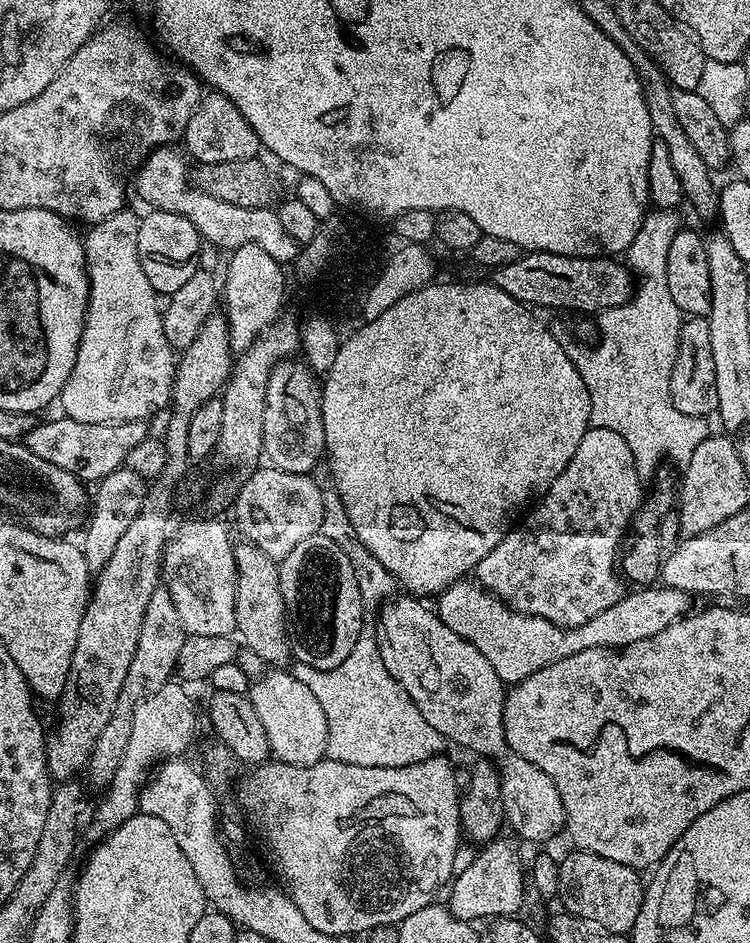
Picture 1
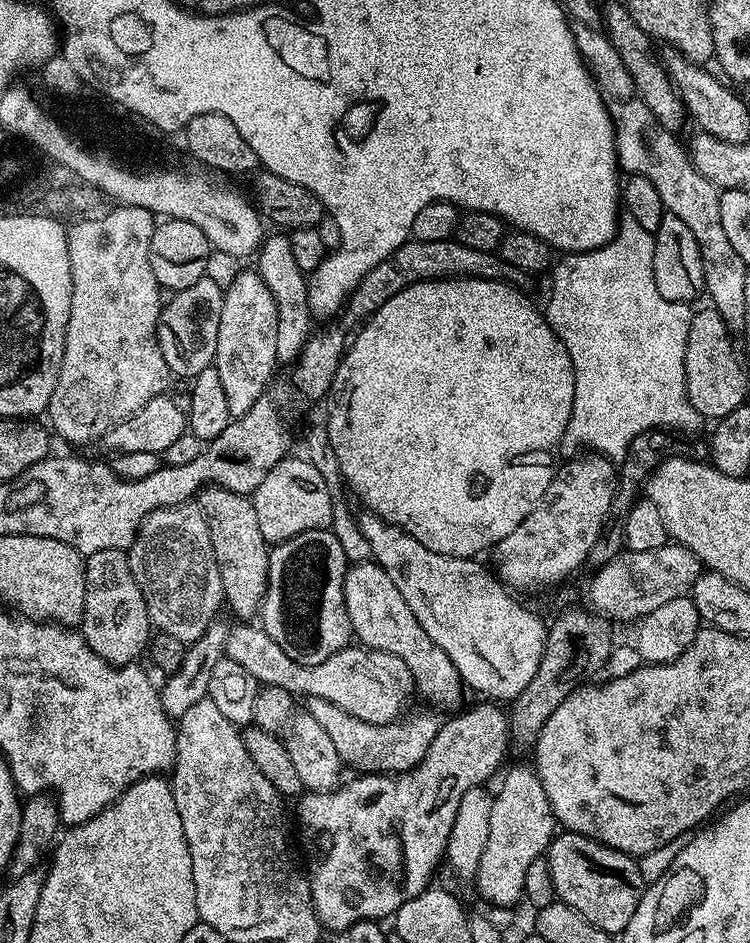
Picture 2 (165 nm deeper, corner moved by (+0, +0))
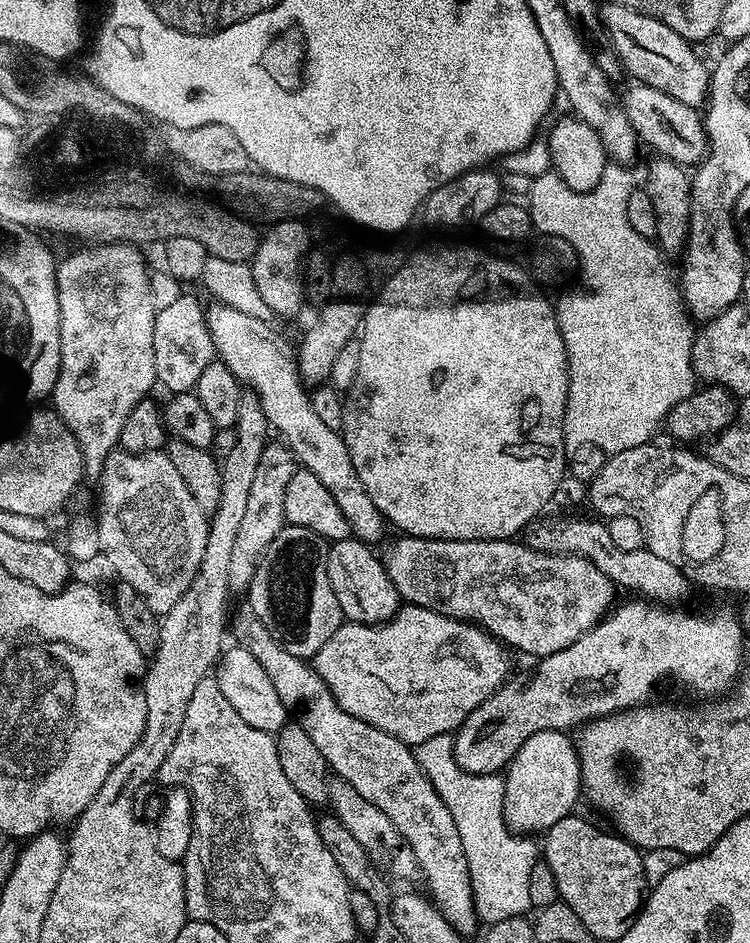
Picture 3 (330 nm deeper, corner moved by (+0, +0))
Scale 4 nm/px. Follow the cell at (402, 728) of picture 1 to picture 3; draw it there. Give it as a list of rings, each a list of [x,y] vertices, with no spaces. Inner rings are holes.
[[[450,732],[426,738],[426,742],[415,745],[414,751],[418,766],[426,778],[430,778],[434,790],[438,790],[442,802],[446,802],[446,810],[454,814],[454,826],[458,826],[462,850],[466,850],[477,917],[490,925],[506,918],[524,916],[532,908],[530,870],[538,863],[538,844],[527,835],[514,834],[504,820],[505,777],[500,774],[475,776],[462,770],[456,761],[456,745]]]

